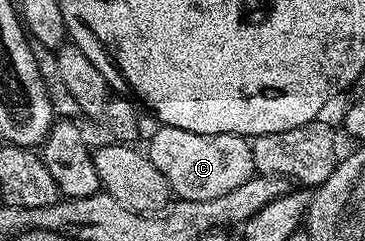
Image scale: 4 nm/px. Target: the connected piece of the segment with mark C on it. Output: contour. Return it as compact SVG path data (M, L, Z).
M160 126L159 132L151 139L151 151L149 158L157 169L165 177L165 181L171 186L172 192L179 199L189 201L209 201L213 197L221 197L249 181L256 174L253 165L253 153L251 144L241 135L202 135L201 133L189 133L189 129L177 129L176 127Z

